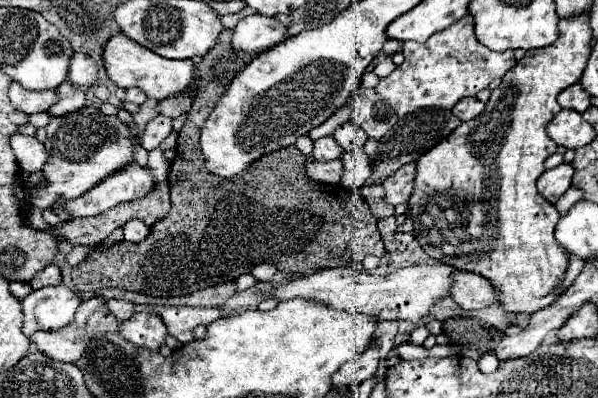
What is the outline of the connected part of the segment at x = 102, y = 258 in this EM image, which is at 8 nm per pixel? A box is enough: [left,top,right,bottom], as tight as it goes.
[72,30,386,296]

